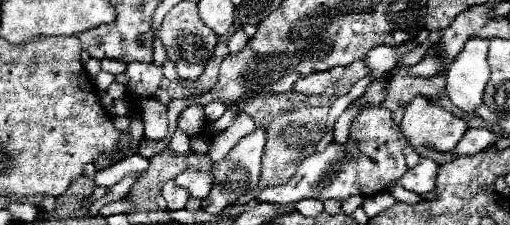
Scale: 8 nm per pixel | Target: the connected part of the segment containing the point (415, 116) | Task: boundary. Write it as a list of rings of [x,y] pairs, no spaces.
[[[422,96],[412,98],[402,118],[402,132],[410,146],[450,152],[466,132],[466,122]]]

